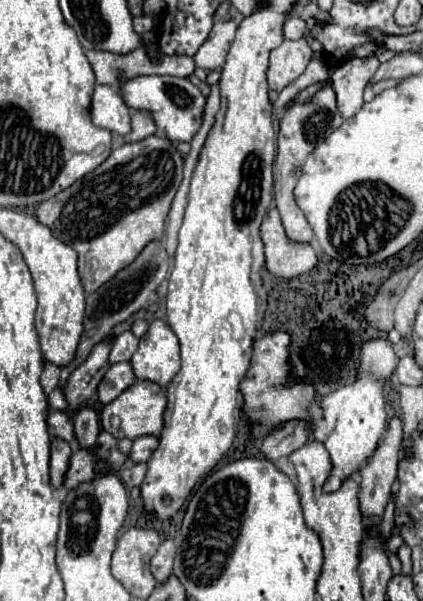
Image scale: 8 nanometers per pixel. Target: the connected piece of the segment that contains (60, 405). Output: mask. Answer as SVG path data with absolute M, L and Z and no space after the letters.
M55 389L55 391L49 393L49 405L57 411L67 411L67 401L65 401L61 389Z

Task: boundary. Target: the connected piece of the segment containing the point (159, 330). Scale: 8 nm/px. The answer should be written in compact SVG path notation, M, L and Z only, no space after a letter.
M155 319L141 337L131 365L137 379L157 383L163 389L175 377L179 369L179 341L161 319Z

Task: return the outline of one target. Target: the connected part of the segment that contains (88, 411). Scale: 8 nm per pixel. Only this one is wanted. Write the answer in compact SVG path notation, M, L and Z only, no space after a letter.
M83 407L73 417L75 423L75 435L81 447L93 447L95 439L99 435L99 419L97 413L91 407Z

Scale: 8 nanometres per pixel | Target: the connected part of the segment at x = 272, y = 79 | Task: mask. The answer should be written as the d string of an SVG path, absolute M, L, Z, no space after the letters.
M285 39L277 49L271 51L271 63L267 71L269 89L283 91L289 83L293 83L307 67L311 59L311 47L307 39L289 41Z

